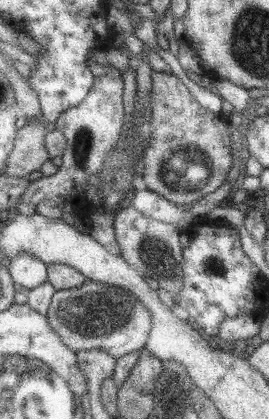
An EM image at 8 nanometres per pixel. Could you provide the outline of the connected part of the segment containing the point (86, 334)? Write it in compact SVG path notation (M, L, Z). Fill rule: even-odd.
M90 280L77 288L56 290L46 317L50 329L72 353L98 348L116 358L141 350L151 328L151 313L130 292Z

